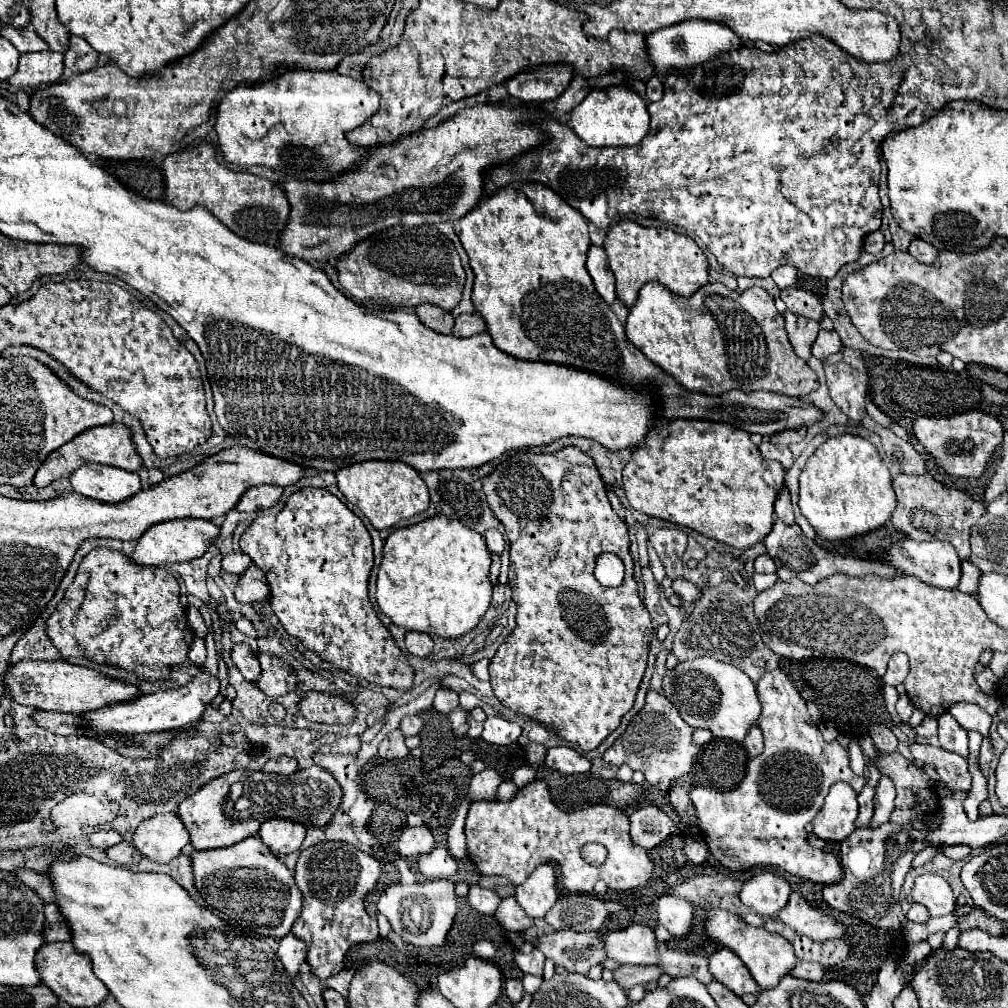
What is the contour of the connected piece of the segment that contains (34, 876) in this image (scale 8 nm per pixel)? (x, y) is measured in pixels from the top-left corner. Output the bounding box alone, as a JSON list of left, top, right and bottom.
[15,869,55,903]

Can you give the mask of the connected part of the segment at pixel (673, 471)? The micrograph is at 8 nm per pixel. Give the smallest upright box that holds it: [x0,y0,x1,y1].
[623,419,785,549]

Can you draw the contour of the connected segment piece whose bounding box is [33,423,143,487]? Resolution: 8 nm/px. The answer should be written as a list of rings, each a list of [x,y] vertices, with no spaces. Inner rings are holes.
[[[111,423],[111,425],[101,425],[95,429],[87,429],[83,431],[79,437],[71,439],[69,443],[65,443],[63,447],[55,449],[55,453],[51,453],[47,457],[47,461],[41,465],[41,469],[37,471],[33,483],[37,487],[45,487],[51,481],[69,477],[75,469],[79,469],[83,463],[103,463],[103,465],[113,465],[125,471],[137,471],[143,465],[141,455],[137,453],[137,447],[133,443],[133,431],[123,425],[123,423]]]

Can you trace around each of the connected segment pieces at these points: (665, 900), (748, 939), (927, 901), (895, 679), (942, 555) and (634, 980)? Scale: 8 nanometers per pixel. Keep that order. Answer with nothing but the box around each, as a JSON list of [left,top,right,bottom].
[[657,895,693,935],[703,907,797,989],[911,875,955,917],[881,653,909,687],[887,539,961,589],[613,967,663,989]]

